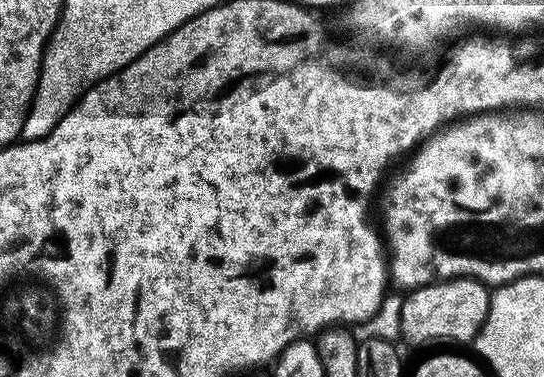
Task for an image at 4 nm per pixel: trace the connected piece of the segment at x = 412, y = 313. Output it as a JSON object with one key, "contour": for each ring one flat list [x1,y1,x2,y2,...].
{"contour":[[448,279,437,283,429,283,426,287,415,287,402,303,402,316,398,323,402,326,402,335,410,343,434,343,437,339,447,339,450,343,466,343,478,338,484,321,488,317,491,292,487,284,478,282,477,279]]}

